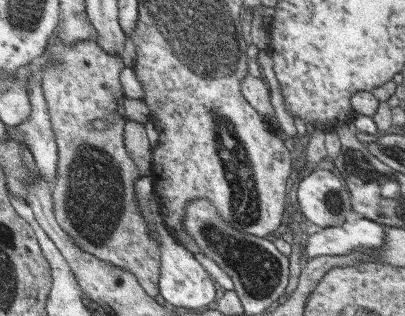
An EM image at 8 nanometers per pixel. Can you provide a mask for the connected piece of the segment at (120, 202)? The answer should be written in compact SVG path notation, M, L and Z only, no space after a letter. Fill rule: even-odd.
M58 36L50 38L42 58L39 76L58 154L51 192L55 220L82 251L133 273L143 290L154 297L159 293L161 255L157 235L147 230L147 219L139 211L135 193L135 179L144 178L144 175L140 175L123 143L123 125L126 120L123 102L126 97L120 75L121 70L125 69L124 64L118 55L104 53L104 49L95 41L62 45ZM102 119L107 123L107 128L94 127L94 121Z

